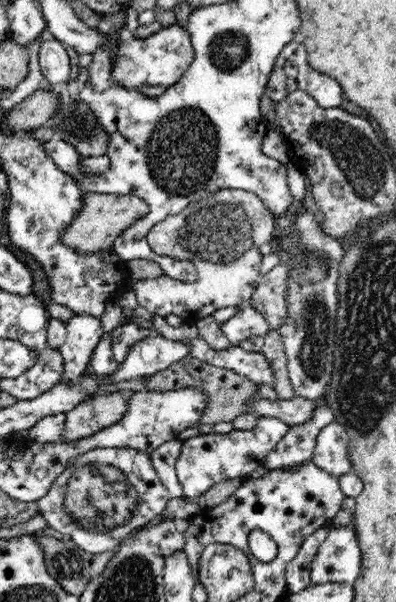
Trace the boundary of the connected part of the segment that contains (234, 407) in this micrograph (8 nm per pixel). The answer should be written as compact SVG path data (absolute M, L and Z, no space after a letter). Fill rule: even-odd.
M190 355L180 361L169 365L166 369L158 371L150 377L145 386L145 391L172 391L172 389L186 389L186 387L198 387L208 398L207 408L201 413L200 419L195 423L198 425L216 425L222 421L232 420L244 413L250 413L247 401L259 397L256 391L258 383L254 383L242 374L232 370L216 367Z

